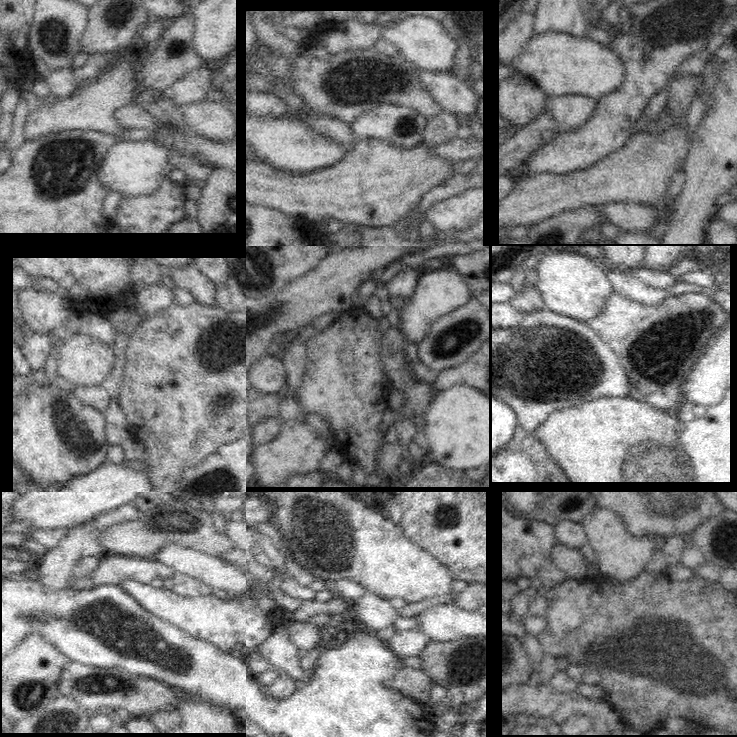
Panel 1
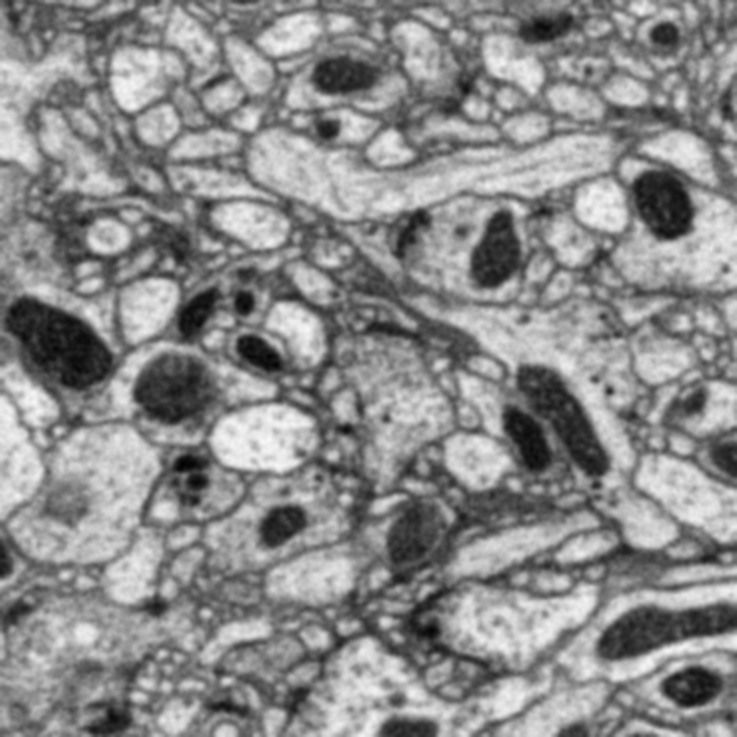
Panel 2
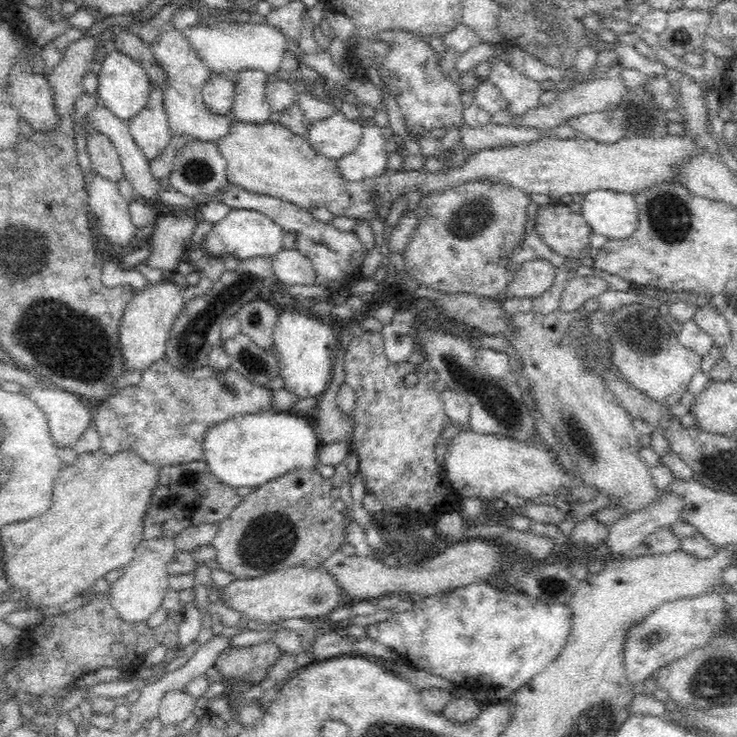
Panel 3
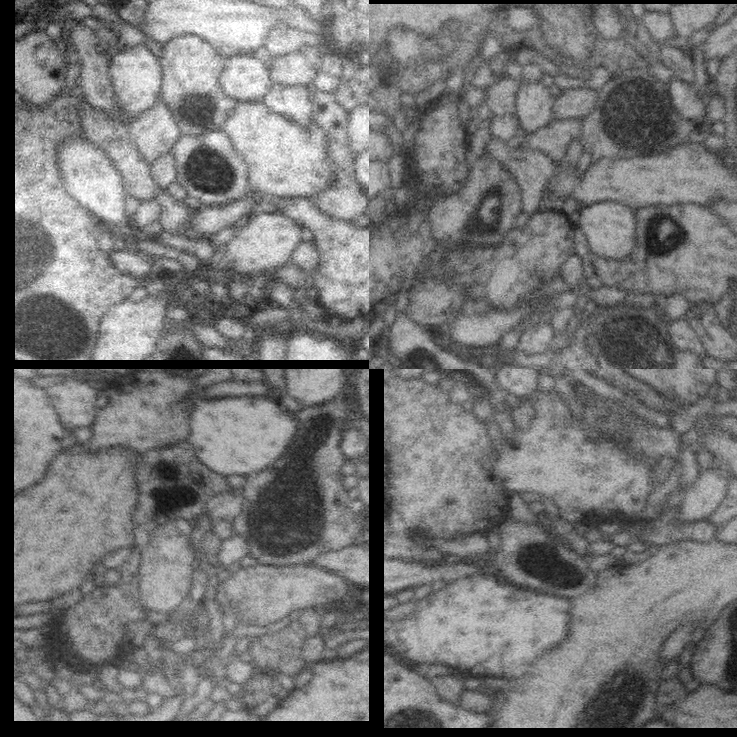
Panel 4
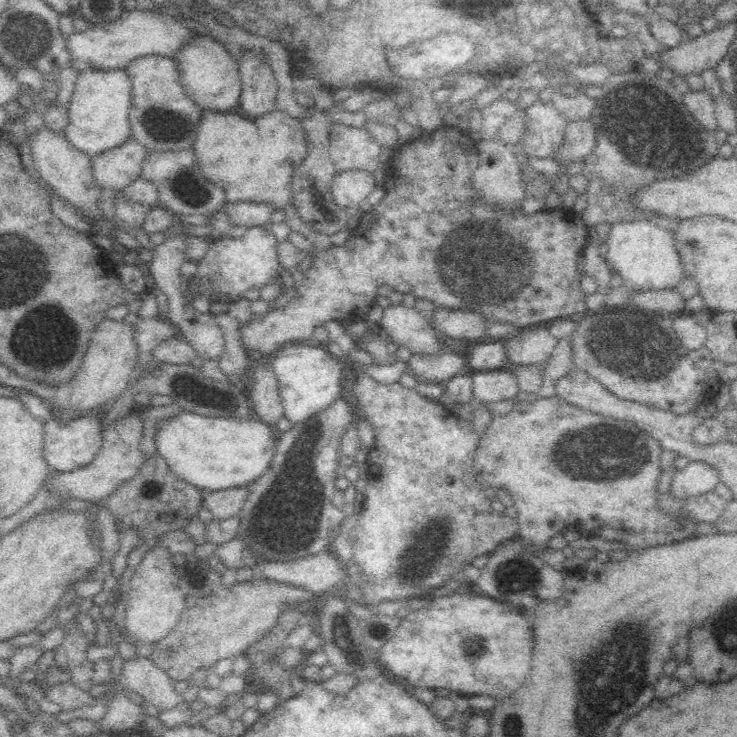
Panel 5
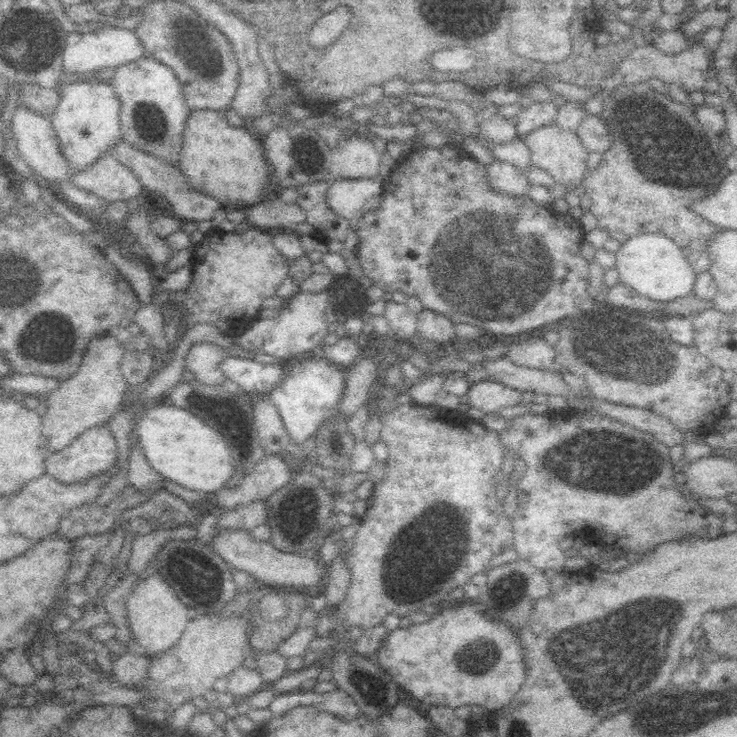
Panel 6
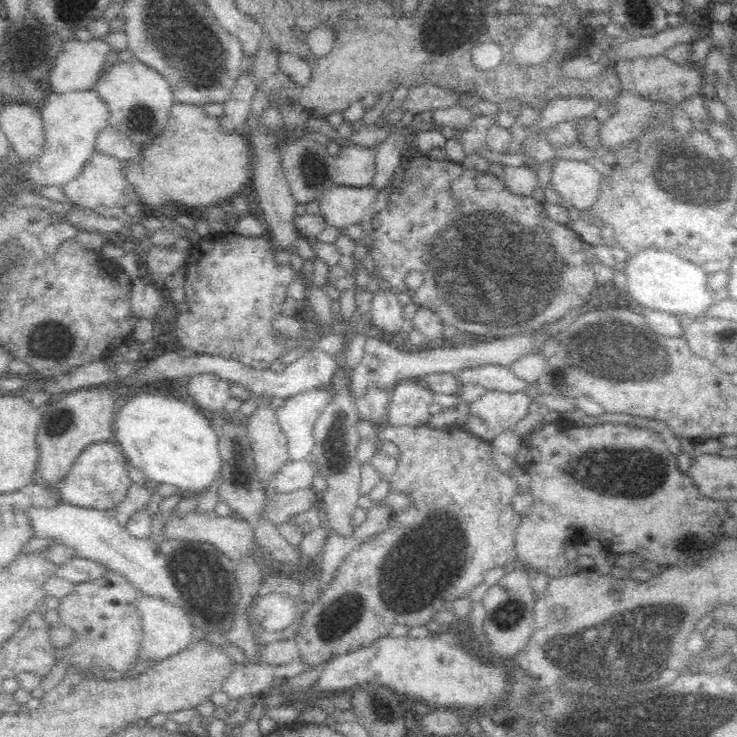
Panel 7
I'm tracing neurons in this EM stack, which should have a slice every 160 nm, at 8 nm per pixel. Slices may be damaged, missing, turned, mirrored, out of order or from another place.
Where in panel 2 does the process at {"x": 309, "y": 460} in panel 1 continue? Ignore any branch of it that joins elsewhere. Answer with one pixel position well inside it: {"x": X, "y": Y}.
{"x": 478, "y": 464}

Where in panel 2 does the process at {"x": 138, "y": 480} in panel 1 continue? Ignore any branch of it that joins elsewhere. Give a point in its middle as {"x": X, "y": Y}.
{"x": 733, "y": 518}

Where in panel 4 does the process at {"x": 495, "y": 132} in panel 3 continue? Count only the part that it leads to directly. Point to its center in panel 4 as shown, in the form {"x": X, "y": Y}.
{"x": 555, "y": 140}

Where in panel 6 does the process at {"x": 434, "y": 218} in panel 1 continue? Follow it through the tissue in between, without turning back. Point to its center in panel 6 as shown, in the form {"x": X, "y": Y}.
{"x": 234, "y": 273}

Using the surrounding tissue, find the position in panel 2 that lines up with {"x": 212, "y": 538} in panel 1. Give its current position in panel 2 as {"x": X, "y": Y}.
{"x": 532, "y": 529}

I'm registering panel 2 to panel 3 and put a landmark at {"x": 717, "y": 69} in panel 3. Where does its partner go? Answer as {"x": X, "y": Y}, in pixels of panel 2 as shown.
{"x": 714, "y": 62}

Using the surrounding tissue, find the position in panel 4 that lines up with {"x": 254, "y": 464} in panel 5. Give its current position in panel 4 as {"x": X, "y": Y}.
{"x": 263, "y": 458}

